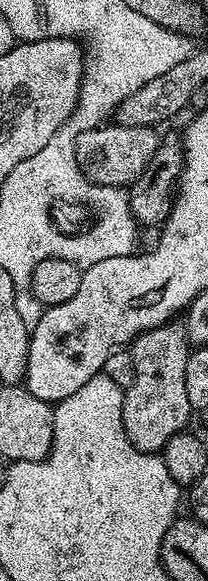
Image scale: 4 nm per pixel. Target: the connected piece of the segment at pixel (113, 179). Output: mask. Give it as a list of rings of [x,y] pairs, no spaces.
[[[103,124],[84,132],[76,144],[76,158],[82,173],[101,186],[129,187],[142,175],[146,165],[156,156],[160,141],[159,131],[152,126],[119,126]]]

